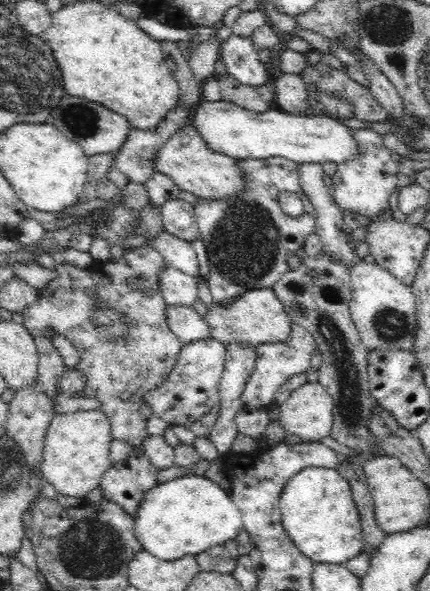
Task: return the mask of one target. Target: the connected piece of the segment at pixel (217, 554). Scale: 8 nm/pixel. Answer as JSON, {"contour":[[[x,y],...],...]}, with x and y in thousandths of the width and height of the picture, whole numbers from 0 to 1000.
{"contour":[[[549,912],[533,914],[526,920],[484,927],[458,939],[458,953],[474,968],[509,968],[540,973],[551,961],[558,939],[551,932]]]}

